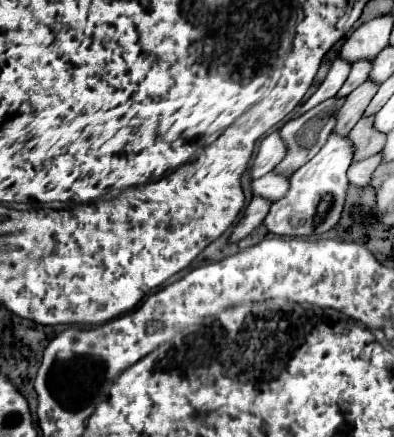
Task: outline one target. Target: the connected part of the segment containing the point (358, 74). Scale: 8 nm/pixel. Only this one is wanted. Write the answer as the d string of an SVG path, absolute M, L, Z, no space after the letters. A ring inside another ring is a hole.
M357 61L351 67L351 73L349 73L347 81L343 83L343 87L339 89L337 97L347 97L353 89L357 89L361 83L365 83L365 79L369 77L369 71L371 71L371 63L369 61Z

